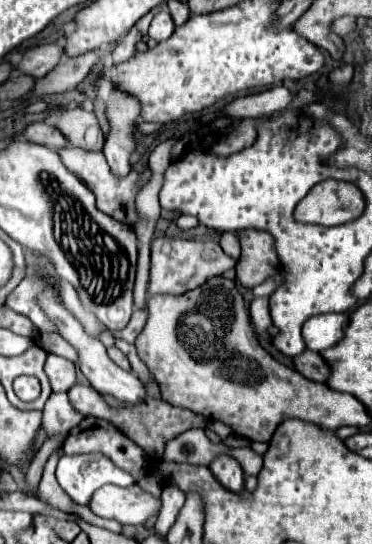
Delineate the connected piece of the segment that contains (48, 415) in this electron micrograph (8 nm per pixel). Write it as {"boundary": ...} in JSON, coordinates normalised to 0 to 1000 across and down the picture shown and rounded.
{"boundary":[[[137,722],[137,730],[121,741],[110,778],[126,792],[126,803],[148,796],[180,796],[185,789],[212,781],[212,774],[223,774],[223,763],[212,763],[207,752],[185,744],[180,722]]]}

